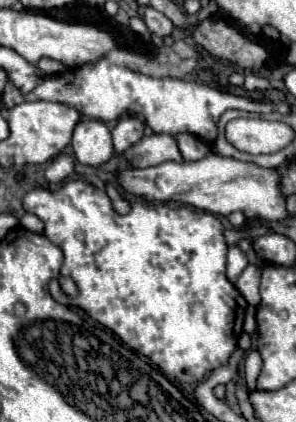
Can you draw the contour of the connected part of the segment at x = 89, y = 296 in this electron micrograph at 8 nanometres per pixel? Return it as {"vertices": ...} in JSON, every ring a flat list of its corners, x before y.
{"vertices":[[67,181,59,191,47,191,47,189,33,189,31,193,25,195,23,199,23,207,27,213,33,213,37,217,43,219,45,223,45,235,63,251,65,261,61,267,61,275,69,275,75,279,77,287,79,287,79,295,77,297,67,297,65,293,61,293,59,289,59,281,51,279,49,281,49,293,51,297,61,303,61,305,75,305,81,307,89,317,93,317,95,321,99,321,101,325,109,327,115,335,119,335,123,339,123,343,127,343,131,349,135,349,137,353,149,357,155,365,159,365,167,375,185,381,185,383,199,383,201,379,205,379,207,373,211,373,215,367,221,367,223,363,227,363,229,355,235,351,237,341,243,333,243,317,245,317,245,309,247,309,247,301,243,299,243,295,235,289,235,285,227,279,225,275,225,261,227,261,227,245,223,239,223,225,221,221,211,215,211,213,203,213,203,211,195,211,189,207,177,207,177,209,169,209,167,205,145,205,141,201,131,203,131,211,127,215,117,215,111,207,111,199,107,197,105,191,95,189,93,185,87,185,83,181]]}

